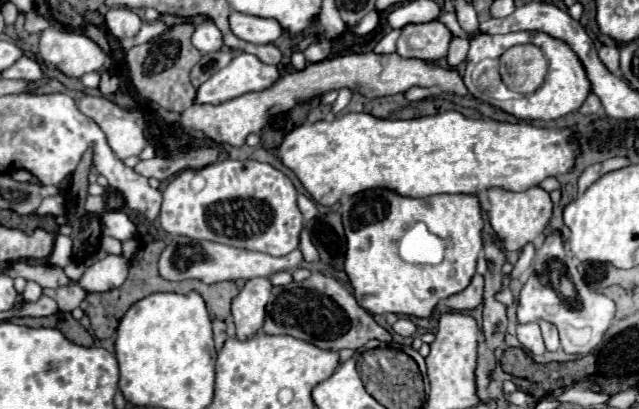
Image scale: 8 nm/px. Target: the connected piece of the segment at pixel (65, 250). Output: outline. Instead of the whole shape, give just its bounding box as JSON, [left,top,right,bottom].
[50,235,72,267]

